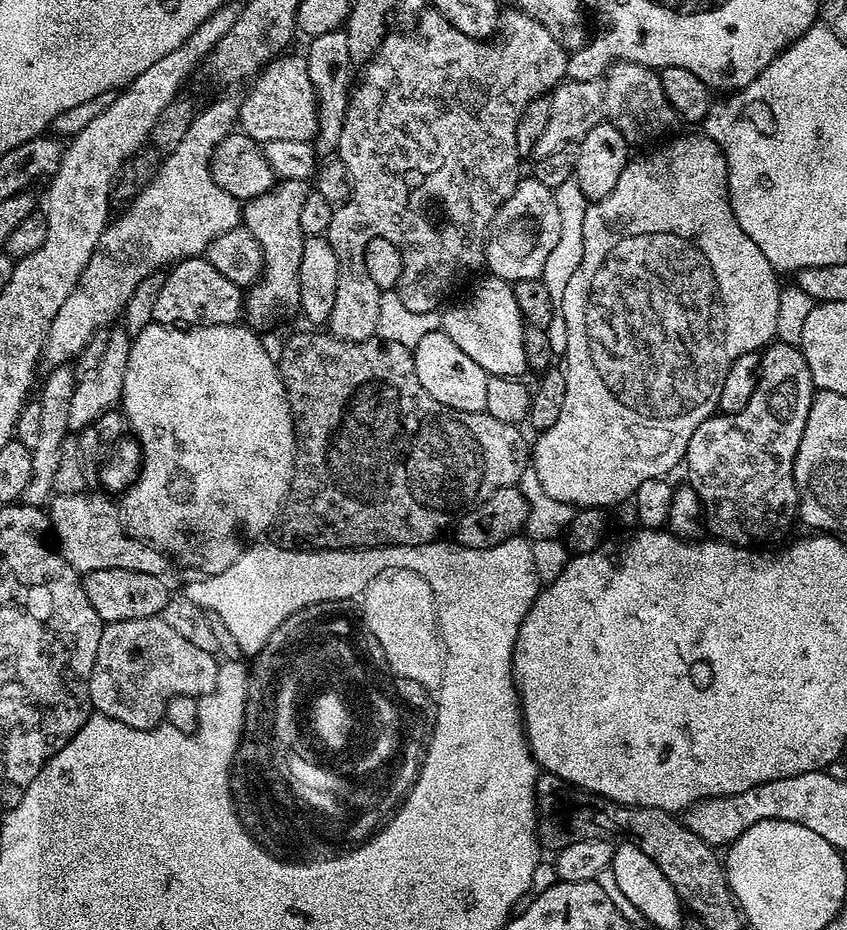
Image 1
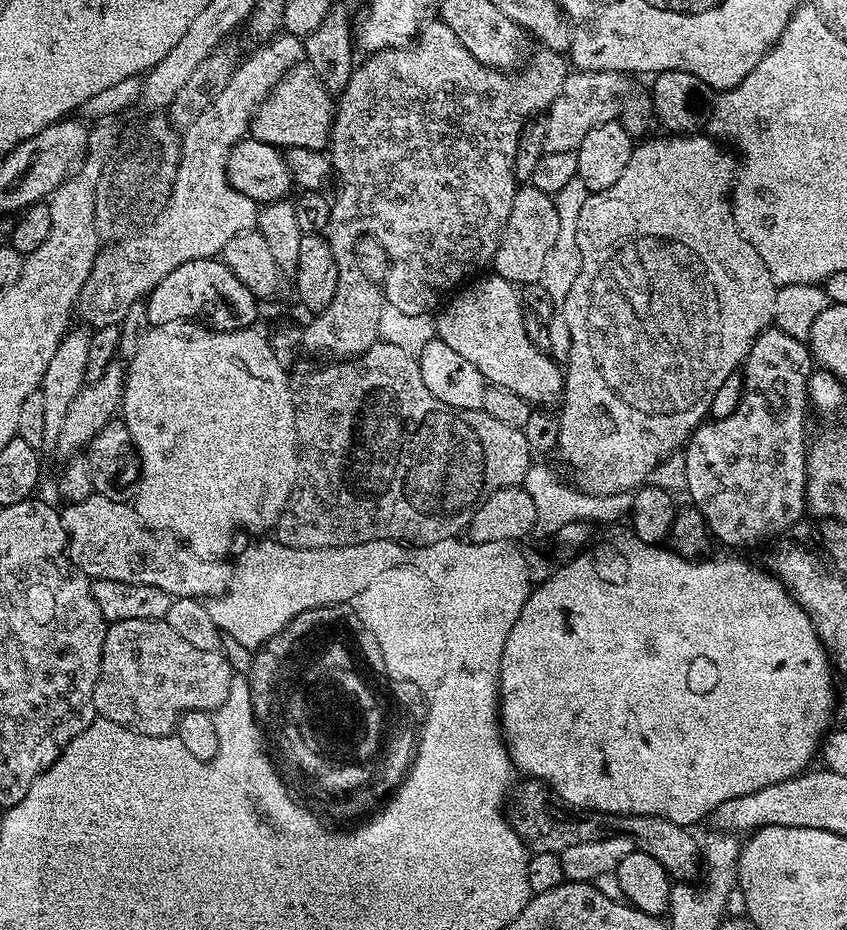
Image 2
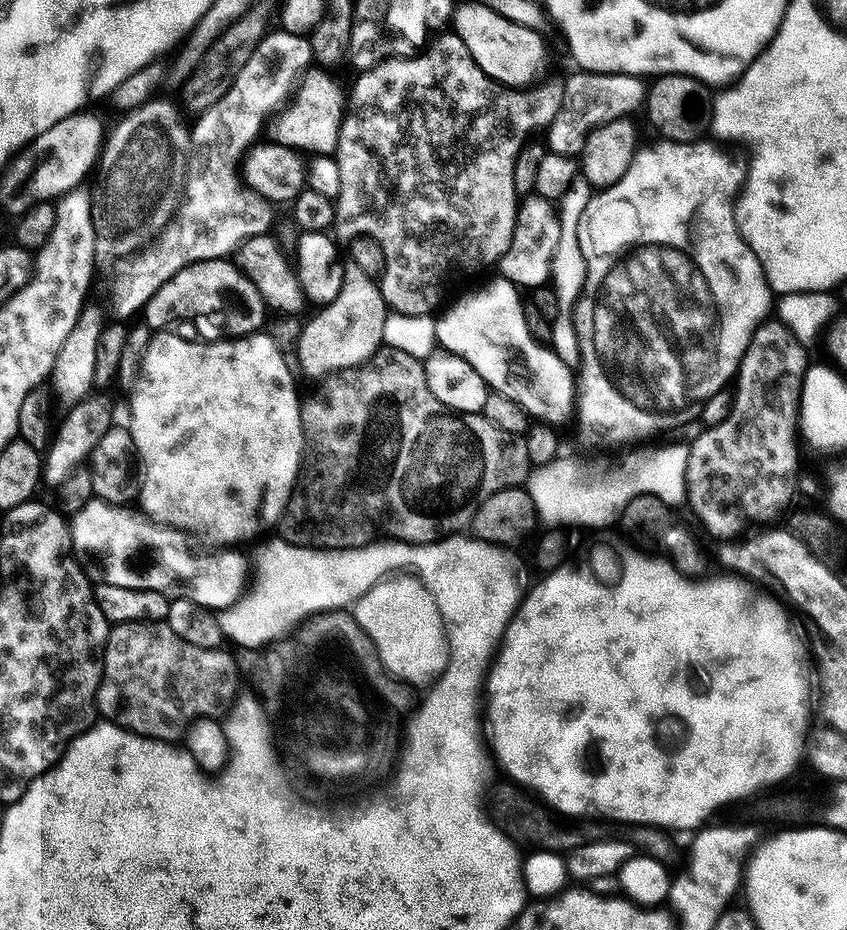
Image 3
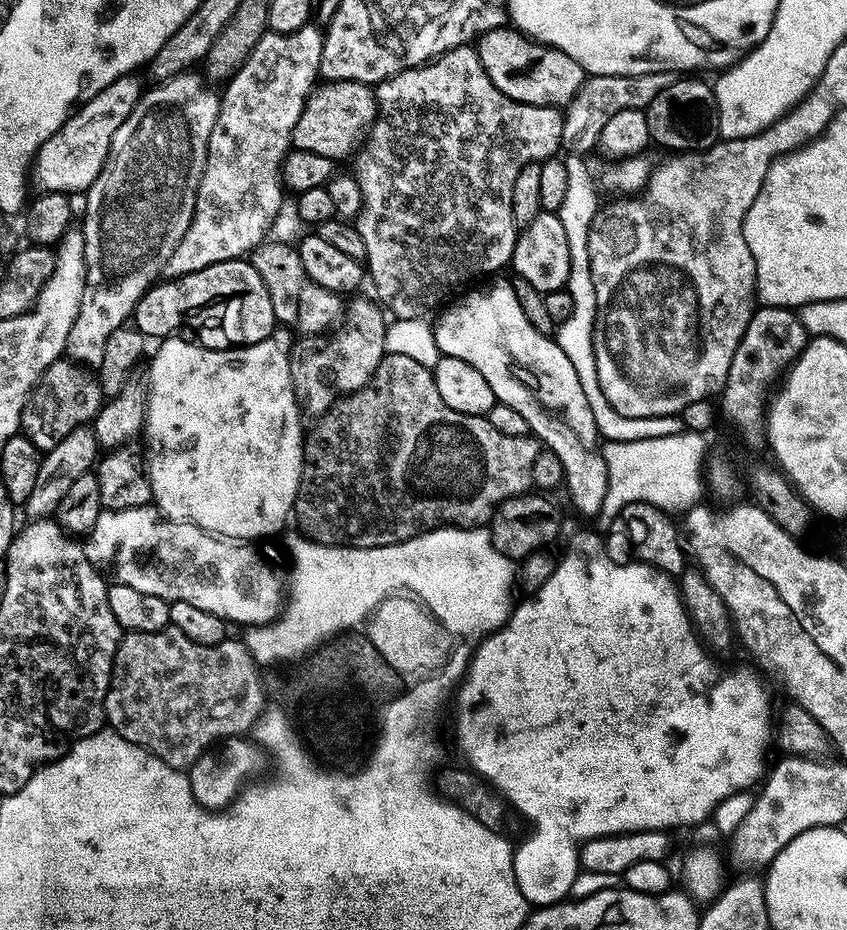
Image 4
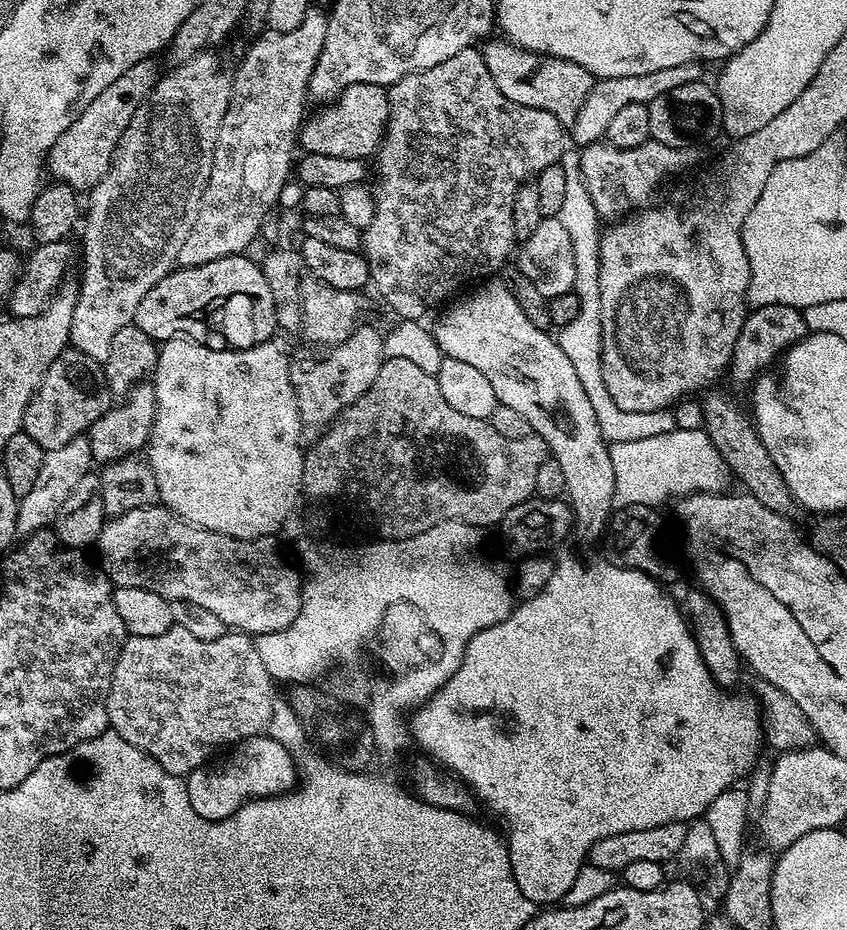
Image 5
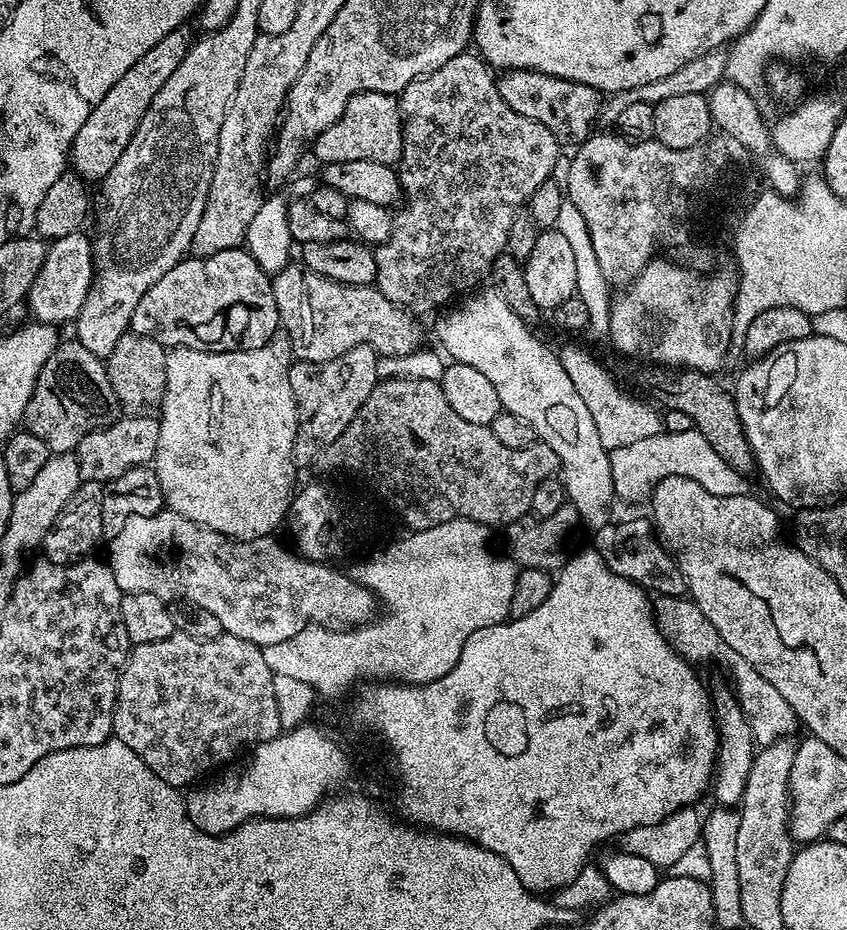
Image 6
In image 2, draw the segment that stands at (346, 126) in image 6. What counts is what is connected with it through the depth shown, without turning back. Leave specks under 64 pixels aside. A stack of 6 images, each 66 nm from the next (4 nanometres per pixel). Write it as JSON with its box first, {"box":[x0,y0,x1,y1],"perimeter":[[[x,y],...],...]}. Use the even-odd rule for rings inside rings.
{"box":[250,62,334,150],"perimeter":[[[306,62],[290,69],[280,79],[275,92],[256,109],[250,129],[251,139],[273,144],[281,150],[293,148],[315,148],[324,150],[329,147],[334,115],[334,96],[314,74]]]}

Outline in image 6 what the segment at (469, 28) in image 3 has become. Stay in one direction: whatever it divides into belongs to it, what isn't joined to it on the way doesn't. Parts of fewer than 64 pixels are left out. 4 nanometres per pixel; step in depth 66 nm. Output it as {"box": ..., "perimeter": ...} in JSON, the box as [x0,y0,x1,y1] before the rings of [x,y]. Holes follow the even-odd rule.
{"box":[498,68,602,146],"perimeter":[[[514,68],[501,76],[504,77],[499,77],[498,83],[502,98],[506,98],[506,106],[518,110],[518,114],[526,118],[534,118],[534,122],[542,122],[561,145],[578,146],[593,135],[592,123],[597,123],[602,107],[602,93],[597,88],[529,68]]]}

